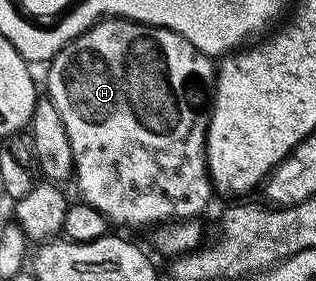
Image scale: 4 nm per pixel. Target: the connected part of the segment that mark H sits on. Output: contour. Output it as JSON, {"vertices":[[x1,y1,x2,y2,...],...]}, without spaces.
{"vertices":[[106,17,92,25,86,33,81,33,64,45,53,60,48,62,48,97,55,103,55,111,63,118,63,127,67,127,67,139,71,139,75,185,81,188,80,200,85,201,95,211,99,211,114,226,126,225,129,229,141,229,144,225,156,227,167,221,187,221,200,218,201,212,215,197,213,182,209,179,209,168,205,162,205,136,209,126,211,94,215,84,215,61,209,54,199,51,183,35,156,25,144,25,141,21,131,21,128,17]]}

